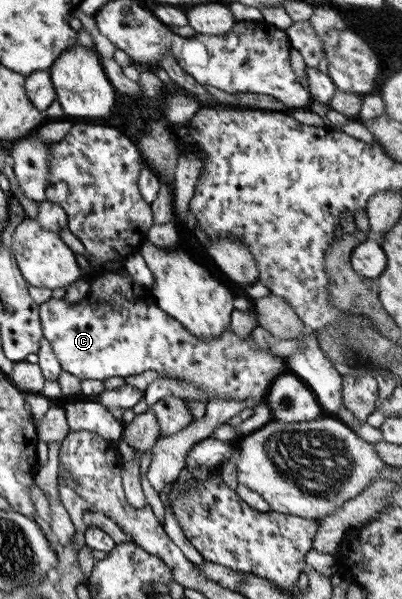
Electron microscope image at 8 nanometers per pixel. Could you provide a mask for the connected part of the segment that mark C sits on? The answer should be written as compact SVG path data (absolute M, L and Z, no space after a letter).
M124 268L121 271L104 270L87 277L89 294L75 304L65 298L51 297L40 305L40 321L43 336L51 343L62 370L83 380L123 379L146 370L155 370L161 377L183 381L198 386L211 400L248 400L266 392L280 374L289 371L287 358L257 349L253 336L246 339L237 336L229 326L222 335L204 341L189 332L178 320L156 305L152 289L137 282Z

